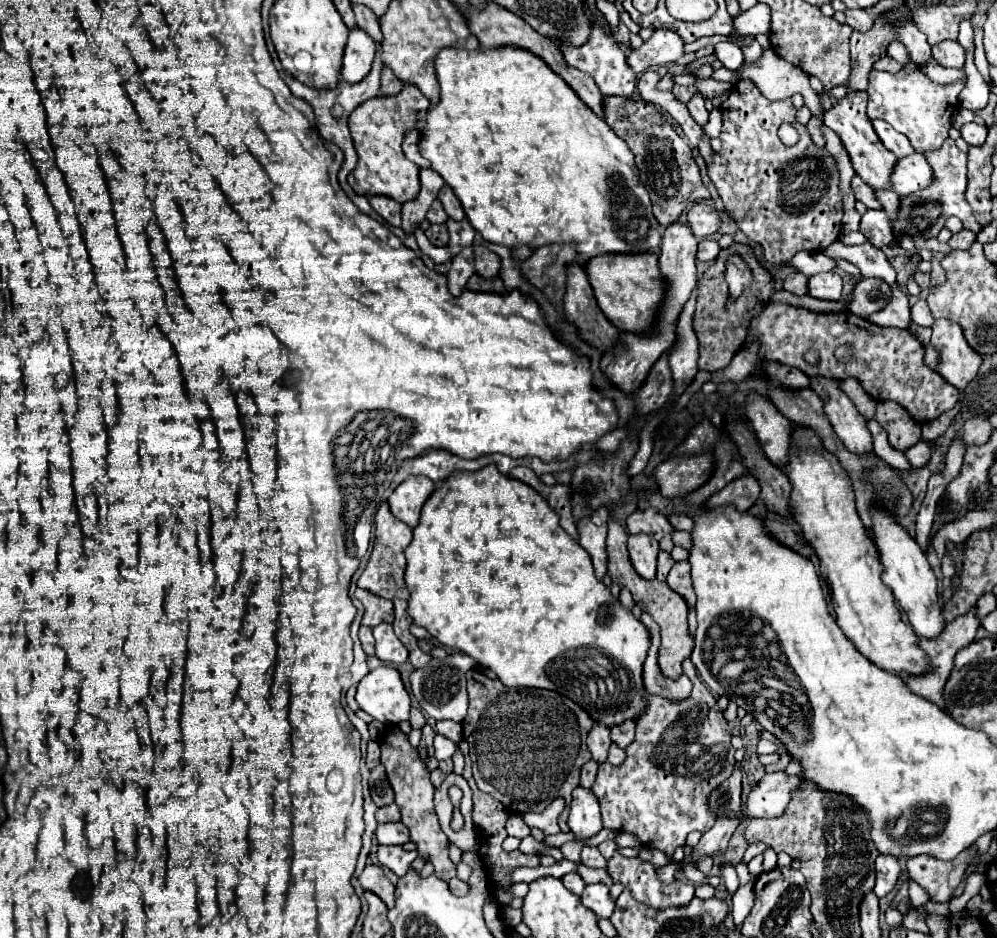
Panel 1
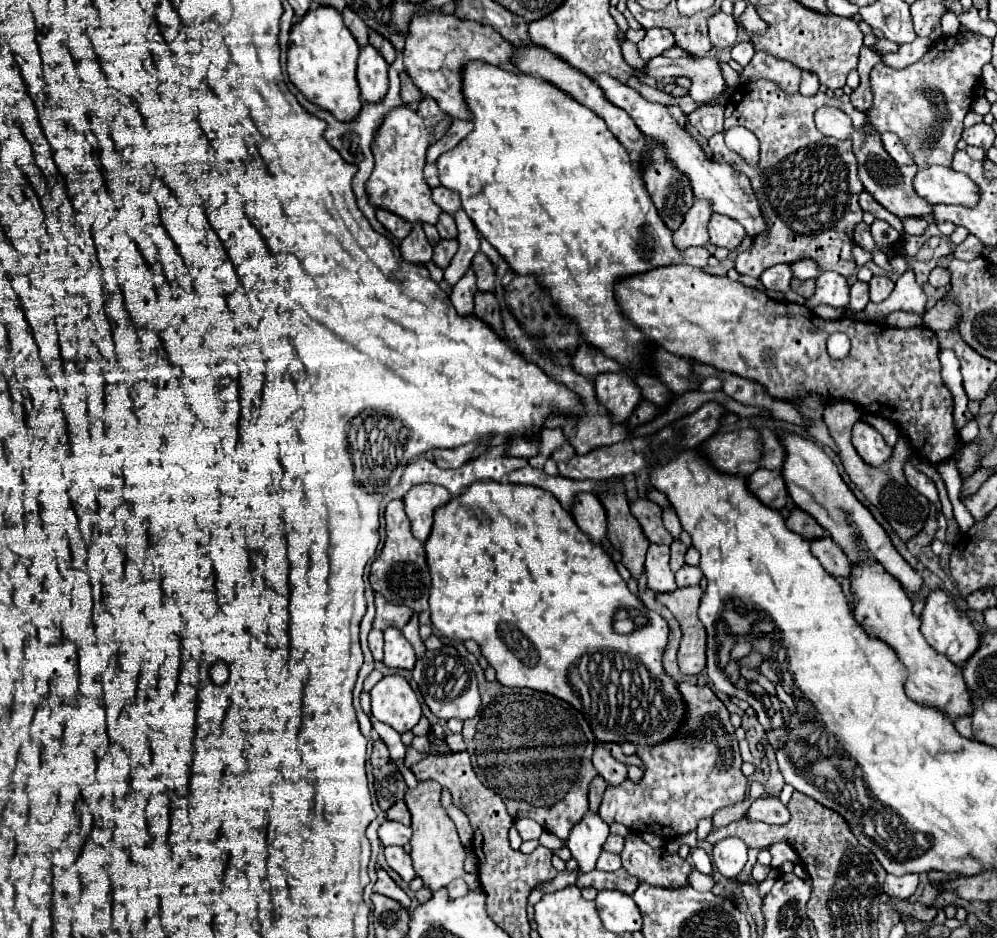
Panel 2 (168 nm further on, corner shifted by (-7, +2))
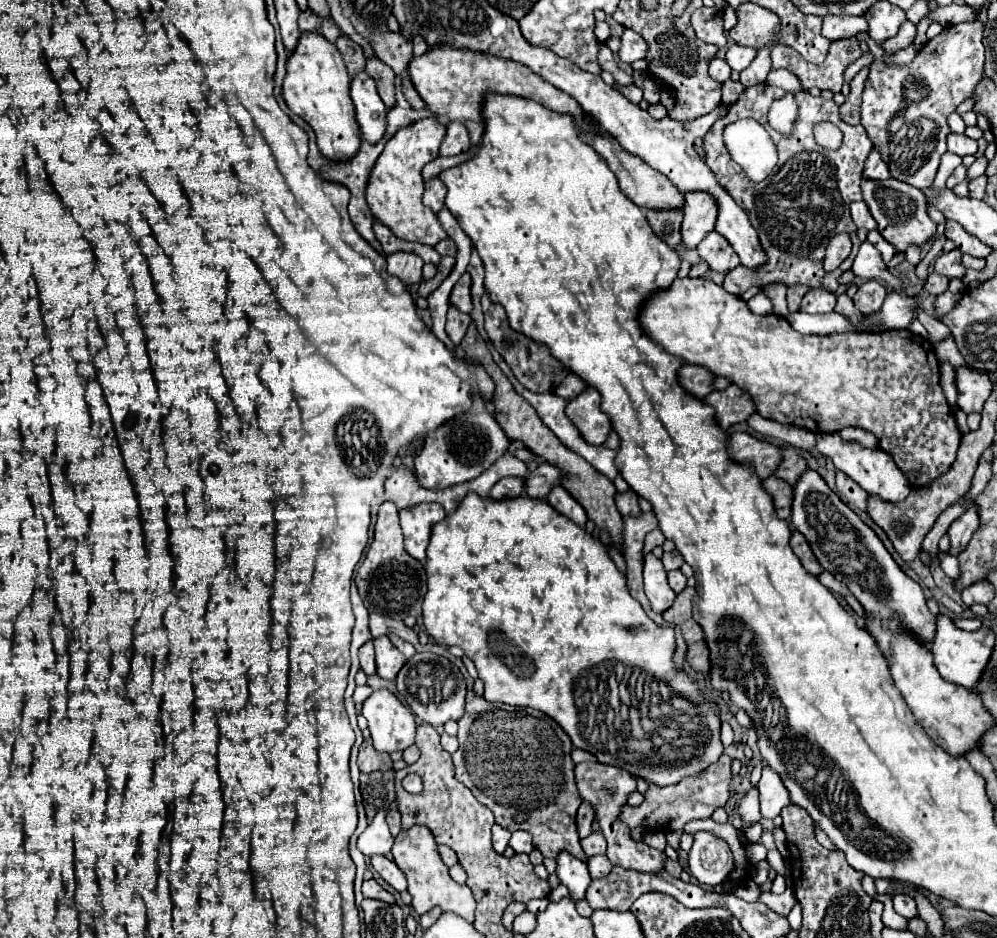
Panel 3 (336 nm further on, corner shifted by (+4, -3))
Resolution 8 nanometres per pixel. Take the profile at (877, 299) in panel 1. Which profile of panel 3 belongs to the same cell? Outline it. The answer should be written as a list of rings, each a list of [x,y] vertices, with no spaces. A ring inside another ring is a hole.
[[[871,279],[857,289],[857,293],[853,297],[853,303],[863,315],[869,315],[869,313],[877,313],[877,309],[881,309],[881,305],[885,301],[885,295],[887,295],[885,285]]]

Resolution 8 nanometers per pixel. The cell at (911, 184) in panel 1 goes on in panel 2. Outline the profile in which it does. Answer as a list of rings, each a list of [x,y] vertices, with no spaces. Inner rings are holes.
[[[944,166],[920,168],[914,176],[916,194],[930,204],[964,204],[974,206],[978,202],[978,186],[960,172]]]

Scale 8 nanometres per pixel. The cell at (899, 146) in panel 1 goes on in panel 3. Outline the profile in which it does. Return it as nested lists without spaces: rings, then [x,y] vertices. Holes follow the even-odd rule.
[[[877,149],[871,151],[871,155],[865,161],[865,169],[863,169],[863,179],[871,179],[871,181],[883,181],[889,179],[889,169],[883,163],[881,155],[877,153]]]

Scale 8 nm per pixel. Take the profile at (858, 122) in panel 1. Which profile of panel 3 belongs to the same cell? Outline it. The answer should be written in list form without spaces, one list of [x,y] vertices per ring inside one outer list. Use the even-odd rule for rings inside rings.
[[[863,179],[861,183],[863,189],[863,199],[877,221],[879,233],[889,241],[899,253],[905,253],[909,245],[921,247],[925,241],[929,241],[935,235],[935,221],[927,215],[927,199],[921,189],[901,183],[897,179],[887,179],[887,181],[869,181]]]

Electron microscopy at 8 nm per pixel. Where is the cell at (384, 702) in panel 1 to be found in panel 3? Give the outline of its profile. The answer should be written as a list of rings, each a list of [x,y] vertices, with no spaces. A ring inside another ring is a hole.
[[[387,689],[371,693],[363,703],[373,747],[381,753],[405,751],[415,743],[415,715]]]

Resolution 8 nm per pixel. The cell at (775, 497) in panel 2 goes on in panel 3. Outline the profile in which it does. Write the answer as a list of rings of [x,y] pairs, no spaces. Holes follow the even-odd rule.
[[[779,477],[765,479],[763,487],[773,495],[775,507],[777,507],[777,515],[781,519],[789,519],[791,517],[791,503],[793,503],[793,487],[787,481],[779,479]]]

